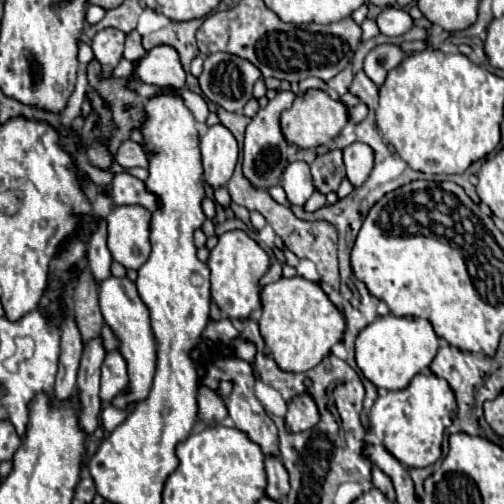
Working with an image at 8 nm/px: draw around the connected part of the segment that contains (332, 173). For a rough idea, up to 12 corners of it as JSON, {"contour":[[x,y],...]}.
{"contour":[[341,151],[311,163],[313,185],[321,195],[337,191],[345,179]]}

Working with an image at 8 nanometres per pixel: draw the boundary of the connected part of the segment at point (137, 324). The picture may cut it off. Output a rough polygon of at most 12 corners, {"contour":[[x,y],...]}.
{"contour":[[127,277],[99,285],[99,305],[127,363],[117,409],[147,399],[157,343]]}

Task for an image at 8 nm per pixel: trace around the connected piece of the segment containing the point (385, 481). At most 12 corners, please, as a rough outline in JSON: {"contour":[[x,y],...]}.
{"contour":[[373,467],[373,485],[395,503],[391,479]]}

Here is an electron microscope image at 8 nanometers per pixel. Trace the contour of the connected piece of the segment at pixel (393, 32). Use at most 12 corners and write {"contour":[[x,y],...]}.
{"contour":[[387,7],[377,17],[379,31],[401,37],[413,27],[405,9]]}

